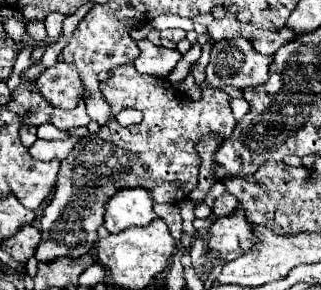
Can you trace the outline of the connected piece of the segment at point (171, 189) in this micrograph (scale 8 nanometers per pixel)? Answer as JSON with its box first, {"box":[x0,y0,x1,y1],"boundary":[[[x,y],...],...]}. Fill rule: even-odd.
{"box":[35,64,237,262],"boundary":[[[133,64],[111,70],[109,78],[101,82],[101,92],[111,106],[111,116],[117,116],[123,108],[137,108],[143,112],[143,120],[135,126],[123,128],[113,118],[103,124],[97,134],[81,138],[69,156],[61,160],[53,200],[39,220],[41,246],[37,246],[35,252],[39,262],[51,262],[59,256],[79,258],[91,252],[99,240],[97,228],[103,224],[105,204],[121,188],[147,188],[155,202],[177,204],[187,198],[197,186],[201,158],[195,146],[199,140],[205,134],[215,134],[221,140],[229,138],[237,124],[231,114],[227,92],[205,88],[203,100],[191,100],[167,78],[141,74]]]}

